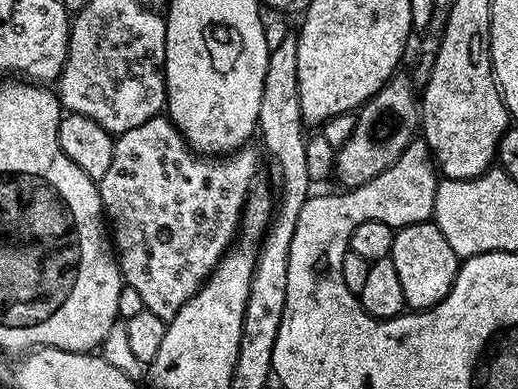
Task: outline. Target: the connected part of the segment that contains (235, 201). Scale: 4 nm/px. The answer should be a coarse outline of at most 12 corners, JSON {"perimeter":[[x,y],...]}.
{"perimeter":[[164,114],[98,187],[120,275],[167,322],[240,230],[261,153]]}

